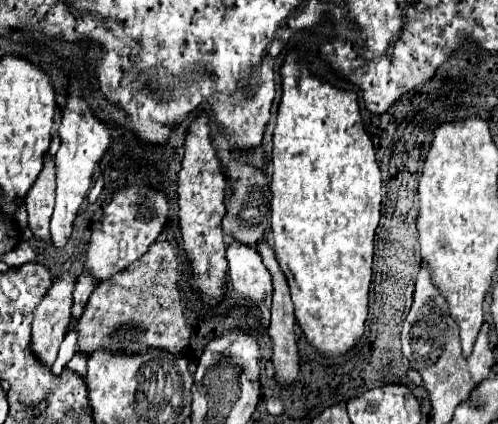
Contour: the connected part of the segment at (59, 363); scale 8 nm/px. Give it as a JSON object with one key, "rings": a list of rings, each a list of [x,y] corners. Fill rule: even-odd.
{"rings":[[[73,325],[73,329],[65,335],[65,339],[63,339],[63,343],[61,343],[61,349],[59,349],[59,357],[57,357],[57,361],[53,363],[51,371],[53,371],[55,375],[59,375],[59,373],[63,371],[63,367],[69,363],[69,359],[75,355],[75,351],[77,351],[77,325]]]}

